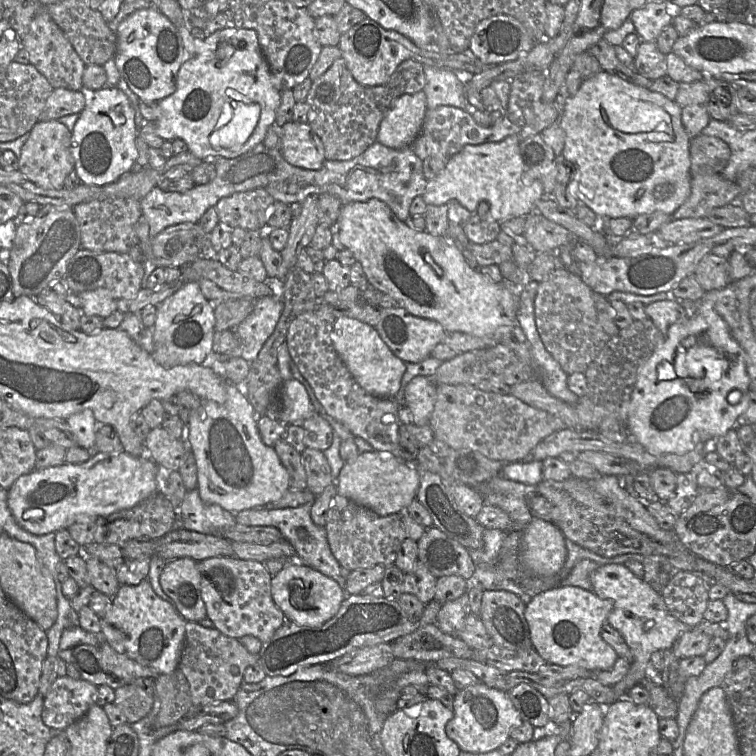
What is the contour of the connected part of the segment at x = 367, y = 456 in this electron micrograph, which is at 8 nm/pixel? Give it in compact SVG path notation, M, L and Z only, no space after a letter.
M377 451L360 453L354 460L345 462L336 479L338 494L370 509L380 516L404 512L410 503L416 499L419 485L419 474L412 465L397 458L395 455Z

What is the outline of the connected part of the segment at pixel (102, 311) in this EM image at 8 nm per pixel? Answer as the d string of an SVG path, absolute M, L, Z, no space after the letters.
M98 288L78 294L69 294L68 302L77 307L83 315L107 318L118 311L117 300L105 288Z

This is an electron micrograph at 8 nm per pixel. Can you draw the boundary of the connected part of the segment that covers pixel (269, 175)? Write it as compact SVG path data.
M375 142L356 158L347 161L325 160L319 170L307 170L288 163L279 148L267 148L263 143L256 145L248 152L236 158L219 158L213 161L216 168L215 178L205 185L195 185L186 192L165 192L154 187L140 200L142 215L149 223L149 236L155 237L167 227L182 223L197 223L204 213L223 198L237 192L245 192L258 188L265 189L275 201L287 205L303 203L309 195L331 194L340 199L342 204L364 202L372 198L386 203L399 220L406 222L410 219L409 208L414 198L422 196L428 180L423 173L423 161L414 153L411 146L402 149L392 149Z

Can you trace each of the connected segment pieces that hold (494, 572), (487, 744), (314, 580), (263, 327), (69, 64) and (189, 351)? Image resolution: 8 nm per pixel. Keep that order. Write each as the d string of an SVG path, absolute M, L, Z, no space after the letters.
M485 528L483 546L480 549L467 549L475 566L474 576L485 590L505 590L516 595L523 594L522 588L505 576L498 568L498 555L507 532L499 529Z
M482 682L458 690L454 695L452 711L453 718L445 727L446 735L457 743L461 751L470 753L497 750L509 738L510 731L523 723L508 693Z
M299 562L284 567L273 576L271 592L274 603L285 614L287 621L305 626L321 626L326 623L337 614L347 596L334 579Z
M274 287L274 295L256 299L253 311L234 330L240 345L226 355L216 354L218 360L241 357L252 363L272 335L283 311L281 288Z
M40 13L33 19L28 34L22 40L22 47L27 51L29 64L32 64L53 88L81 91L82 75L86 64L81 60L64 32L47 13Z
M197 282L185 283L174 294L156 306L157 318L153 327L155 361L165 368L185 364L201 365L213 352L215 306L205 298Z

